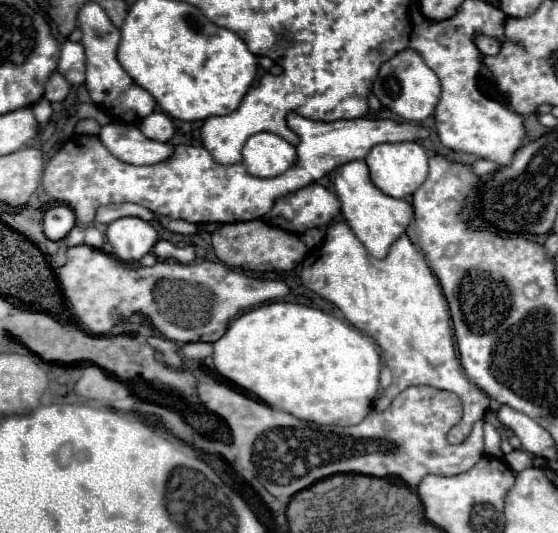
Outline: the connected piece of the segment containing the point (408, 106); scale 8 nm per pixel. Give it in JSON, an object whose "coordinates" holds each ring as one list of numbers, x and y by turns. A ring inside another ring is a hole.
{"coordinates":[[411,48,401,50,397,56,387,60,379,68,379,76,375,78,375,96,379,98,379,102,385,108,389,108,393,114,409,122,423,122,427,116,431,116,439,102,439,94,441,94,439,78,423,62,421,54]]}

